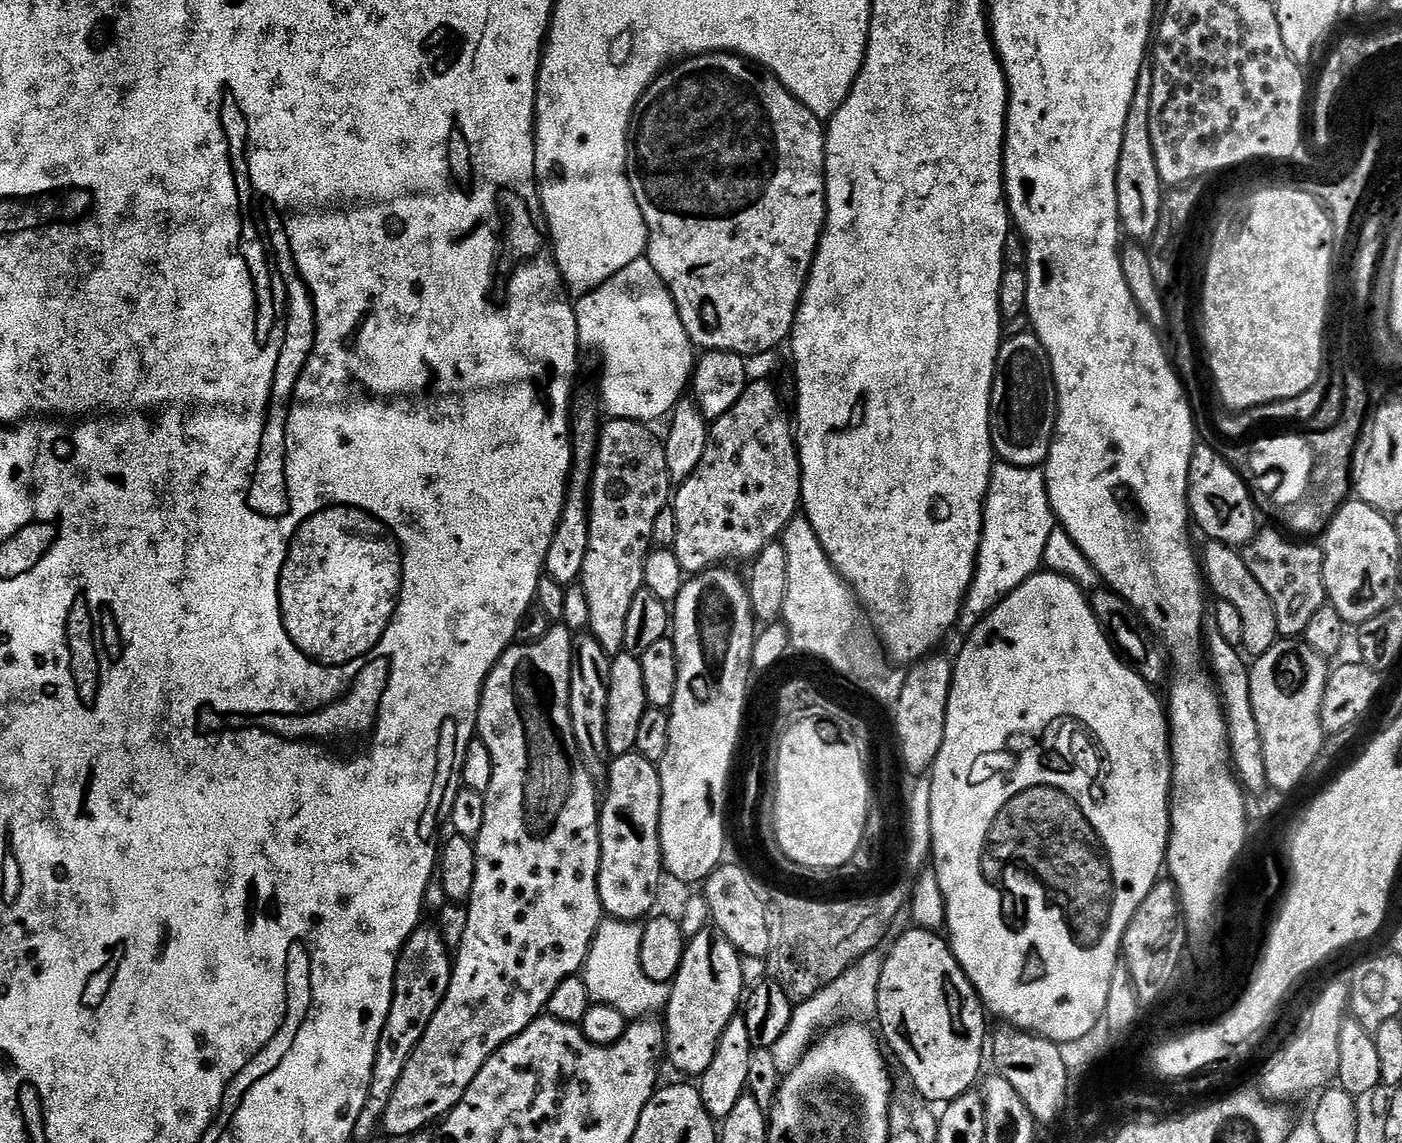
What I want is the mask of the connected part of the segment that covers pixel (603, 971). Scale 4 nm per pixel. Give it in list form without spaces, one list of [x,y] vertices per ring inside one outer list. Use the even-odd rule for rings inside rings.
[[[605,919],[592,940],[582,969],[586,990],[593,1004],[614,1006],[614,1010],[622,1010],[622,1014],[632,1022],[663,1013],[668,1007],[668,999],[672,993],[669,985],[646,978],[642,970],[640,947],[643,933],[643,927],[631,920]]]

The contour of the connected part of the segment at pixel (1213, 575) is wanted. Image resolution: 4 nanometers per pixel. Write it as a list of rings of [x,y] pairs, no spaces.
[[[1219,542],[1205,543],[1204,556],[1202,552],[1202,576],[1216,600],[1225,600],[1238,610],[1242,618],[1241,645],[1249,657],[1255,658],[1266,654],[1270,646],[1281,639],[1278,630],[1278,614],[1274,610],[1274,602],[1262,586],[1258,586],[1258,578],[1250,574],[1250,566],[1246,566],[1243,555],[1233,545]]]

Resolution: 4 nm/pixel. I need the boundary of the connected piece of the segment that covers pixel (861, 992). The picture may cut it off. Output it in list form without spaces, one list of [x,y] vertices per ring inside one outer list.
[[[876,949],[863,955],[858,962],[852,964],[838,978],[824,987],[810,999],[799,1001],[792,1010],[791,1022],[787,1034],[778,1040],[770,1049],[772,1064],[778,1076],[786,1077],[798,1062],[805,1056],[817,1036],[839,1022],[849,1020],[870,1020],[877,1012],[878,984],[881,981],[885,951]]]

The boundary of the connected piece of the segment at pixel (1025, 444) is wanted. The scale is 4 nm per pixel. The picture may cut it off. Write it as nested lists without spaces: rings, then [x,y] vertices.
[[[1025,330],[1000,345],[990,398],[992,451],[1005,464],[1040,468],[1056,433],[1056,387],[1046,350],[1035,332]]]

